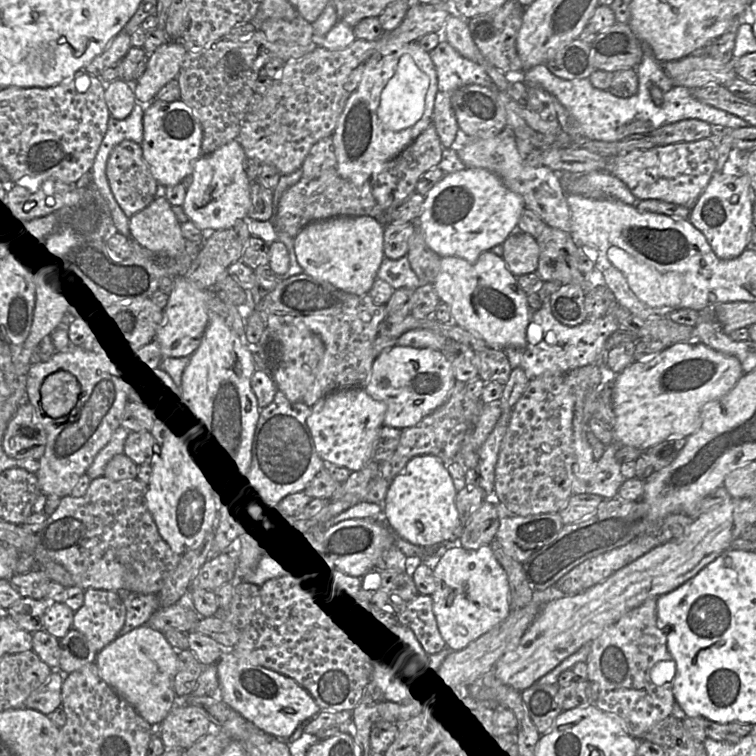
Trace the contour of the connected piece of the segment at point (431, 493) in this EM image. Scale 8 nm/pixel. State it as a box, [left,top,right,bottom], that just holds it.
[383,455,460,547]

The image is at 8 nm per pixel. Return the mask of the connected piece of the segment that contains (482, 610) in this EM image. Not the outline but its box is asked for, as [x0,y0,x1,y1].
[431,544,511,649]

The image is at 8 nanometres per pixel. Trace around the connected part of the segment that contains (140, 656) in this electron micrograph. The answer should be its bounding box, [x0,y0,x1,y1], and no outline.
[95,624,179,727]

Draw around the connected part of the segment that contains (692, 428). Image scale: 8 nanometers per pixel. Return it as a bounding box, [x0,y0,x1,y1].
[613,341,743,451]

